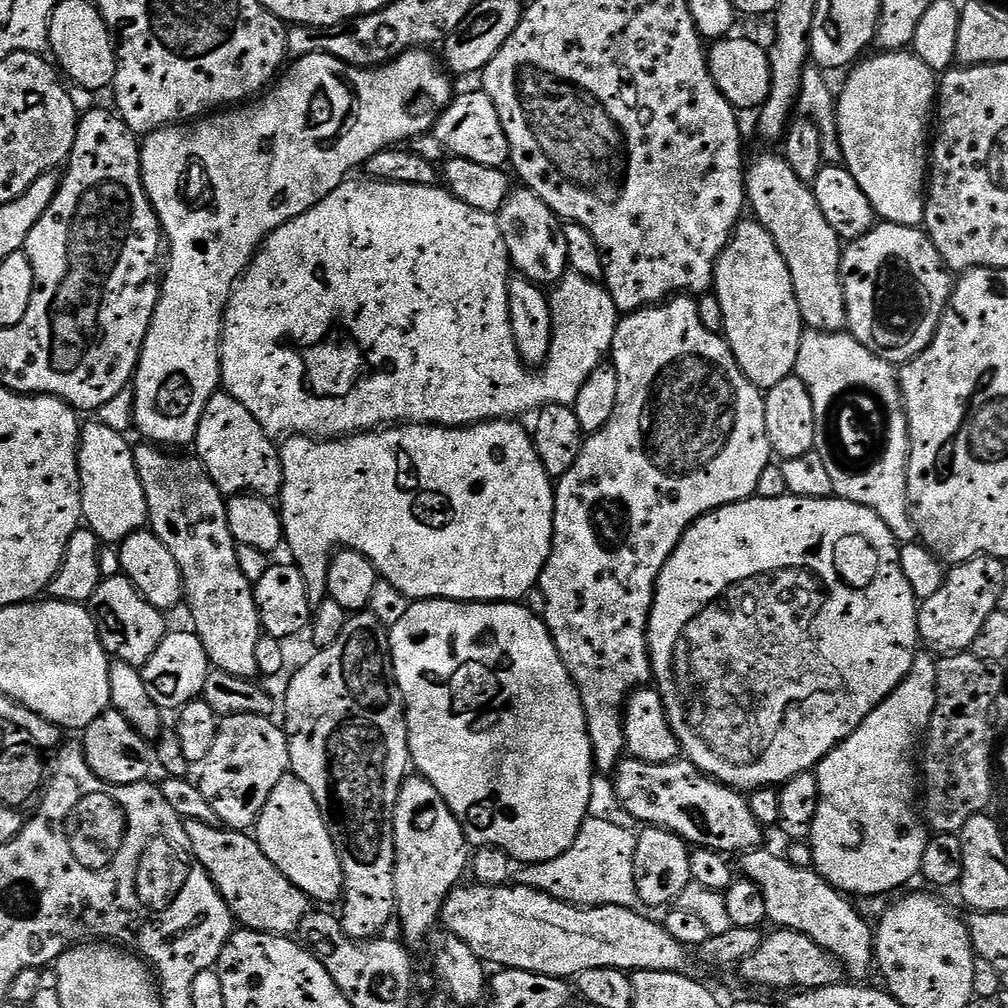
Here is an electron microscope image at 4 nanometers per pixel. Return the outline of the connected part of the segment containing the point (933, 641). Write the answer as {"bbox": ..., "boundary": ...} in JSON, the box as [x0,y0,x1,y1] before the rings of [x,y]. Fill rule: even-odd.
{"bbox":[916,556,1006,654],"boundary":[[[976,556],[973,560],[951,565],[938,592],[924,598],[919,605],[916,617],[919,639],[923,643],[925,640],[936,654],[969,651],[986,618],[999,609],[1002,586],[1006,583],[1004,568],[1005,561],[995,560],[993,556]]]}

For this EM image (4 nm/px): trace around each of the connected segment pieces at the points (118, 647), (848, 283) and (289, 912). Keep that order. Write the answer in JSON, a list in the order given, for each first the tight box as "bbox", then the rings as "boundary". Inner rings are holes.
[{"bbox":[90,574,170,669],"boundary":[[[121,574],[110,578],[101,579],[98,590],[94,590],[90,601],[92,621],[100,635],[100,641],[105,652],[112,660],[121,660],[130,666],[143,669],[156,656],[156,651],[161,651],[166,637],[170,631],[165,613],[159,612],[132,583],[128,577]]]},{"bbox":[840,222,954,366],"boundary":[[[887,222],[877,223],[865,236],[851,241],[843,249],[840,277],[844,283],[848,311],[847,331],[855,340],[862,342],[862,346],[871,348],[876,356],[881,356],[893,366],[903,366],[926,350],[938,330],[944,311],[948,309],[948,299],[954,287],[953,277],[927,232]]]},{"bbox":[184,820,310,937],"boundary":[[[197,820],[184,821],[186,838],[194,846],[198,862],[208,871],[208,877],[228,903],[235,923],[253,932],[269,932],[275,936],[291,937],[310,911],[308,895],[266,854],[247,831],[233,830],[216,824],[203,824]]]}]

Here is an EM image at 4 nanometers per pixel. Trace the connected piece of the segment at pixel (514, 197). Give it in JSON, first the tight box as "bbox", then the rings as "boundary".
{"bbox":[498,187,570,286],"boundary":[[[525,187],[513,191],[507,202],[501,206],[498,219],[502,238],[506,242],[508,259],[519,275],[541,286],[556,284],[560,279],[561,283],[565,279],[570,265],[566,254],[564,224],[560,217],[552,213],[550,206],[546,206],[546,202],[538,198],[538,194]]]}

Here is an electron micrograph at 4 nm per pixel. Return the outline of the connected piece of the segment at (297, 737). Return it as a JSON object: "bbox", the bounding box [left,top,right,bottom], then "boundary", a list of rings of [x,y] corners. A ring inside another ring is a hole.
{"bbox":[282,610,410,940],"boundary":[[[367,610],[349,615],[342,634],[338,636],[338,642],[330,646],[313,651],[313,656],[293,674],[288,680],[288,689],[284,692],[284,704],[282,700],[282,712],[284,708],[284,720],[282,727],[285,736],[288,737],[288,763],[291,775],[297,776],[306,786],[310,786],[310,794],[324,809],[324,818],[328,822],[328,829],[332,835],[332,841],[342,862],[344,871],[344,894],[342,905],[344,912],[339,913],[340,925],[345,936],[351,940],[375,940],[388,928],[388,923],[393,923],[396,916],[396,831],[394,830],[394,814],[398,806],[398,796],[402,790],[406,777],[410,772],[410,757],[408,754],[408,717],[404,710],[402,690],[396,681],[396,671],[392,665],[392,651],[390,650],[390,629],[374,614]]]}

